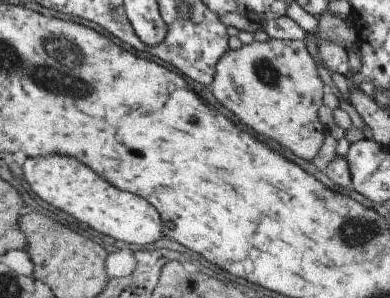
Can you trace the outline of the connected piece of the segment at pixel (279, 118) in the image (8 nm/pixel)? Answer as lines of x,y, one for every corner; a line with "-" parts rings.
273,38
250,44
242,43
236,50
228,49
216,63
212,81
212,94
234,114
234,118
252,128
256,134
276,140
280,146
288,148
304,160
312,160
318,154
324,136
328,133
328,128
318,119
318,110
323,104
322,96
326,91
327,87
318,75
316,62
306,43

